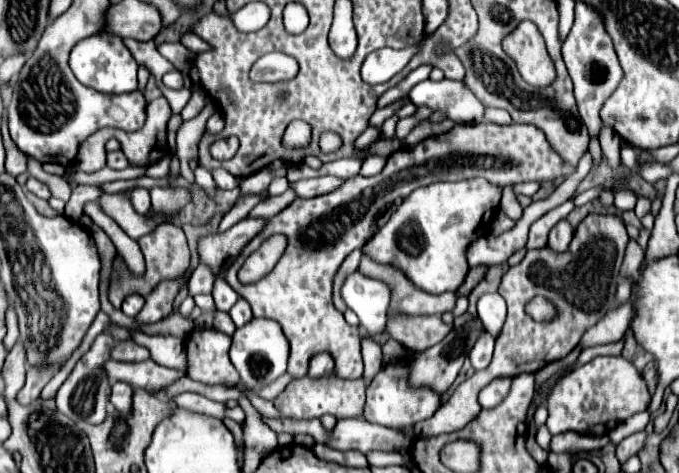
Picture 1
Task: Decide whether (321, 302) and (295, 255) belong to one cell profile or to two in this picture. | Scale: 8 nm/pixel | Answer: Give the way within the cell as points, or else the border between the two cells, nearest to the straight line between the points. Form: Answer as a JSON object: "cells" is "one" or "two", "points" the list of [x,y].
{"cells":"one","points":[[303,299]]}

